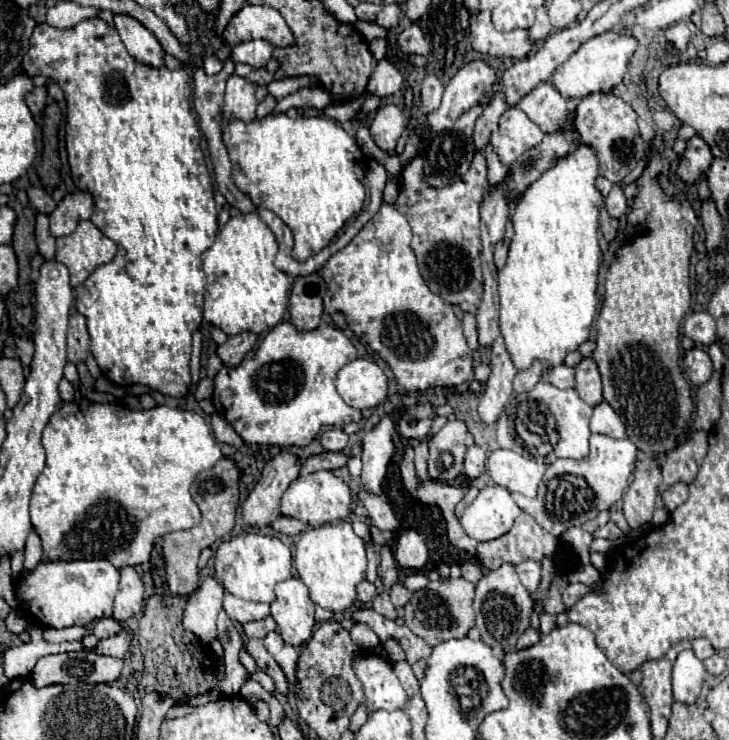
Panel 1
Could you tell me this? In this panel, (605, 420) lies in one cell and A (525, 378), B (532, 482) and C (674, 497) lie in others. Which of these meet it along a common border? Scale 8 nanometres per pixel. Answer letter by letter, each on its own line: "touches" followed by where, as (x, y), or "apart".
A: apart
B: apart
C: apart

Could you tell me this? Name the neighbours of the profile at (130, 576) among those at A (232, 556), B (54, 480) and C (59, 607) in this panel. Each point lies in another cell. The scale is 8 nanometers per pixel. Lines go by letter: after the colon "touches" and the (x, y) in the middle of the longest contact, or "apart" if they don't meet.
A: apart
B: touches (128, 565)
C: touches (116, 591)

